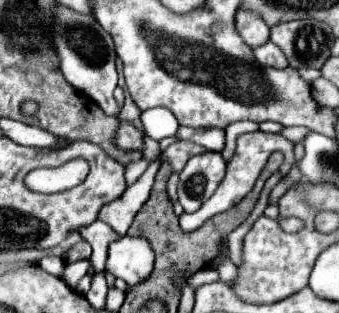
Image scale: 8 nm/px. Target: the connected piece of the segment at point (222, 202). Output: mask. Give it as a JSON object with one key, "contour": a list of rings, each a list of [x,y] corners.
{"contour":[[[256,130],[256,132],[252,132],[252,134],[242,134],[242,136],[238,136],[234,156],[232,156],[232,158],[228,160],[228,164],[226,164],[226,176],[224,176],[224,180],[220,182],[218,190],[216,190],[196,212],[192,212],[192,214],[182,214],[182,216],[180,216],[180,228],[182,228],[184,232],[190,232],[190,230],[202,226],[202,224],[204,224],[206,220],[210,220],[212,216],[216,216],[216,214],[220,214],[220,212],[232,208],[234,204],[238,204],[238,202],[250,192],[250,188],[255,185],[255,180],[260,176],[260,170],[264,168],[264,164],[266,164],[266,160],[270,158],[272,152],[282,152],[285,156],[279,168],[279,172],[282,174],[281,179],[284,179],[289,173],[290,168],[292,168],[292,164],[294,164],[294,142],[290,142],[290,140],[284,138],[282,134],[266,134],[266,132],[260,132],[260,130]]]}

